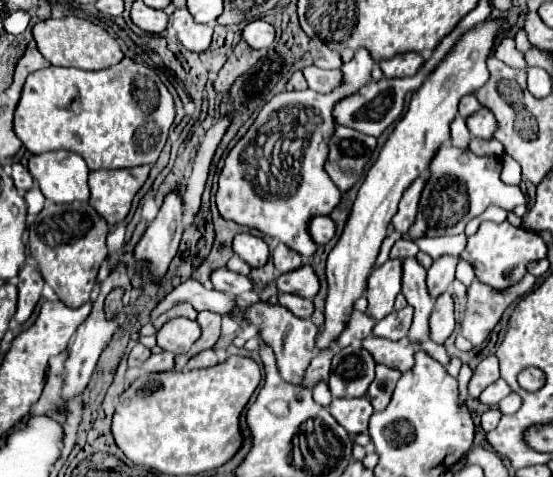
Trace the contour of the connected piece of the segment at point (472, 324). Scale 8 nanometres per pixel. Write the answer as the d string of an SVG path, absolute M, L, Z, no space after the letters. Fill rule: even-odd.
M525 274L517 286L509 290L493 290L483 282L473 280L467 290L467 306L461 320L461 334L473 344L479 346L495 328L505 308L519 296L527 294L535 286L535 276Z

